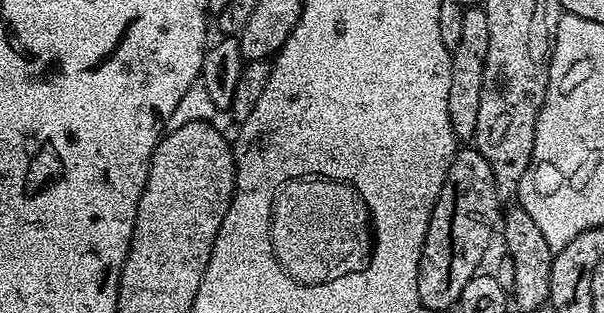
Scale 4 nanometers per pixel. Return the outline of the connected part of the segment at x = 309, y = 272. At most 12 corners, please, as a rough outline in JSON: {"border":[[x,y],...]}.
{"border":[[293,178],[271,205],[271,247],[303,286],[363,254],[352,186]]}

